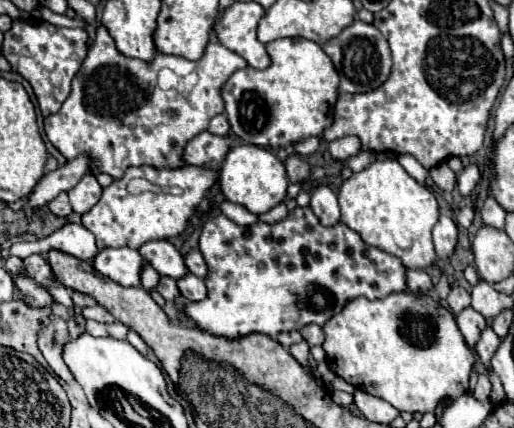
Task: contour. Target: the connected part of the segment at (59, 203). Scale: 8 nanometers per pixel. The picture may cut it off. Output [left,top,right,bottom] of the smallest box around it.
[47,192,73,216]

